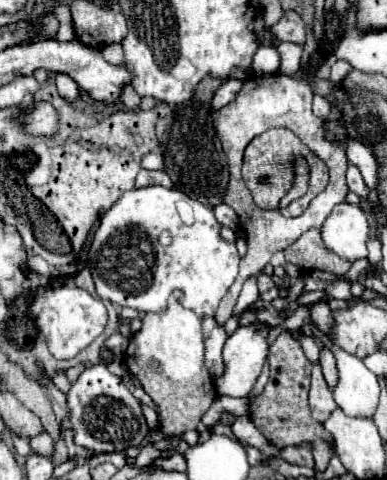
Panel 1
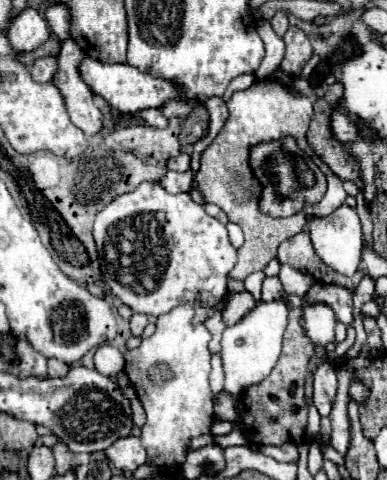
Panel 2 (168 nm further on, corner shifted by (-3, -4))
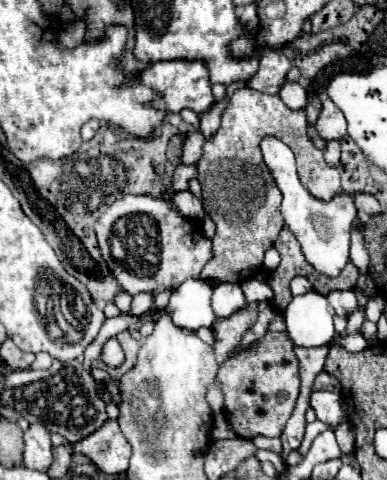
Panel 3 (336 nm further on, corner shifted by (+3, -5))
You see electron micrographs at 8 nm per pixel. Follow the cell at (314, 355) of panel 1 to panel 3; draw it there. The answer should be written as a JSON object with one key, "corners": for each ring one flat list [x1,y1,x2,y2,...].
{"corners":[[312,392,310,406,316,410,318,420,326,424,328,430,336,430,346,420,346,406,340,394,336,392]]}

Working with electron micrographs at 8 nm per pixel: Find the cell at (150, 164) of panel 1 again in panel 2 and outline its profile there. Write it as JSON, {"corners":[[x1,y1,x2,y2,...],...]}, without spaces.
{"corners":[[180,153,176,157,170,157,166,167,172,169,172,171,188,171,190,169,190,155,188,153]]}

